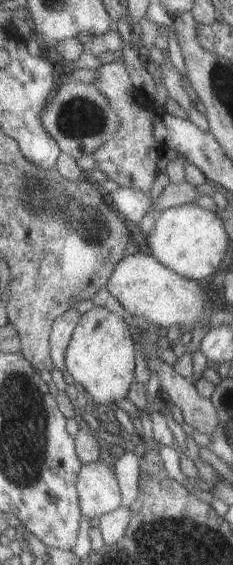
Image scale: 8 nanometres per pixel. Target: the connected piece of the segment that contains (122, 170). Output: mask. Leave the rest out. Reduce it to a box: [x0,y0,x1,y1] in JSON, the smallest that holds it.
[90,61,164,193]

